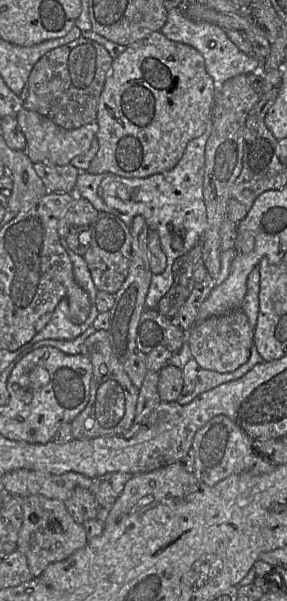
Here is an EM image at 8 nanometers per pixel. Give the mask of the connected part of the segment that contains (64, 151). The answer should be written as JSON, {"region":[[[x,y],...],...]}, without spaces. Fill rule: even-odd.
{"region":[[[25,108],[17,113],[16,118],[26,140],[25,153],[33,164],[42,163],[57,166],[70,164],[74,157],[85,154],[90,149],[92,141],[99,130],[97,121],[77,129],[67,130],[59,127],[48,118]]]}

